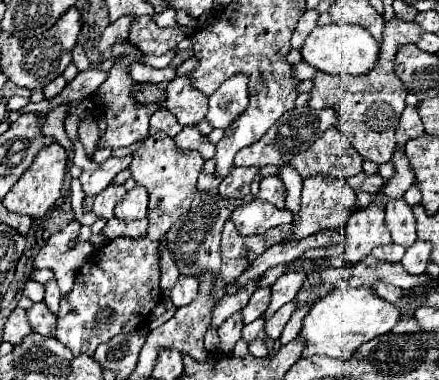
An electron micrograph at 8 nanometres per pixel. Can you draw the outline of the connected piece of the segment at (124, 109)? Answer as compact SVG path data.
M116 42L114 44L114 56L120 56L120 60L112 66L112 70L108 72L108 80L100 86L98 96L94 96L98 110L102 110L102 114L108 120L108 128L106 134L100 138L100 148L120 148L120 146L130 146L142 138L148 136L148 122L150 122L150 114L154 114L154 110L158 110L158 104L152 106L140 106L132 100L132 88L134 88L134 80L130 78L130 74L126 72L126 68L132 62L138 62L140 58L140 50L130 46L130 44L122 44Z

